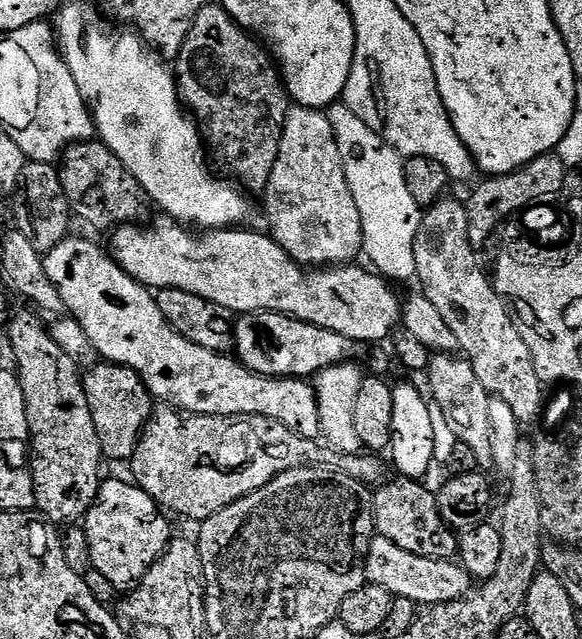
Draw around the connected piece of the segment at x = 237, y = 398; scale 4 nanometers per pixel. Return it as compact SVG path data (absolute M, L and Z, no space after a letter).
M68 237L61 245L46 252L43 268L49 281L57 289L70 318L76 319L81 329L85 329L85 337L93 341L96 356L103 358L104 355L107 358L104 360L108 364L137 372L143 384L147 386L147 390L160 404L173 407L176 411L186 413L188 416L251 417L247 415L264 415L267 419L276 419L277 422L284 423L287 426L286 430L292 435L300 435L303 439L312 441L320 438L319 401L316 388L310 382L301 379L264 379L262 375L254 375L252 371L248 371L238 361L232 362L232 367L223 367L222 358L200 357L197 354L197 348L167 324L156 296L148 288L142 287L136 279L130 279L119 268L114 258L108 252L106 255L97 244L90 243L87 239Z

